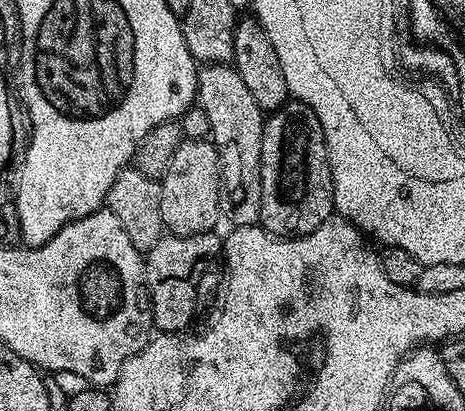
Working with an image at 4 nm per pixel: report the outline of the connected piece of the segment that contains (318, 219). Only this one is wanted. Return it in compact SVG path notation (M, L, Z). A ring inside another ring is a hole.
M290 101L266 118L261 142L261 218L260 226L274 237L310 235L334 214L333 178L319 117L307 105Z

